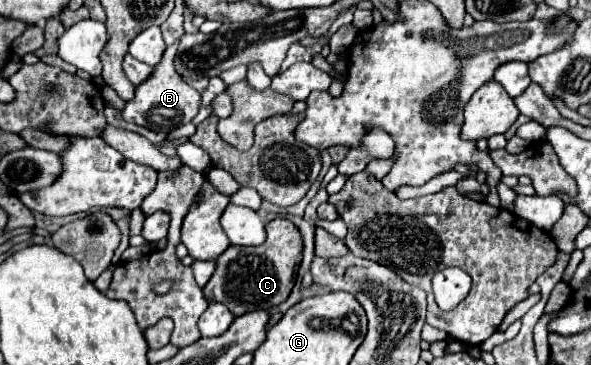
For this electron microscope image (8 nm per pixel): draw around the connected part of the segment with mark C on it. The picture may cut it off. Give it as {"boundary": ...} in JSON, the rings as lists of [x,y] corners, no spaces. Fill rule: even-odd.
{"boundary":[[[275,218],[267,224],[267,240],[259,246],[229,246],[219,258],[211,280],[205,284],[203,294],[209,302],[221,302],[233,316],[243,316],[253,310],[273,310],[287,300],[295,272],[301,264],[301,234],[285,218]]]}

